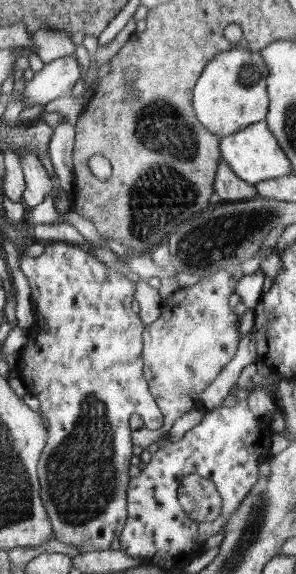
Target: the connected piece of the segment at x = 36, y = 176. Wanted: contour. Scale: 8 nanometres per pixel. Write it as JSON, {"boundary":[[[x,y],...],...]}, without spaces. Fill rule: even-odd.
{"boundary":[[[20,154],[18,156],[20,160],[20,168],[22,168],[22,174],[24,174],[24,182],[26,182],[26,188],[22,192],[22,202],[30,208],[38,206],[44,202],[44,198],[48,196],[48,192],[52,190],[50,186],[50,176],[44,172],[40,160],[34,156],[34,154]]]}

